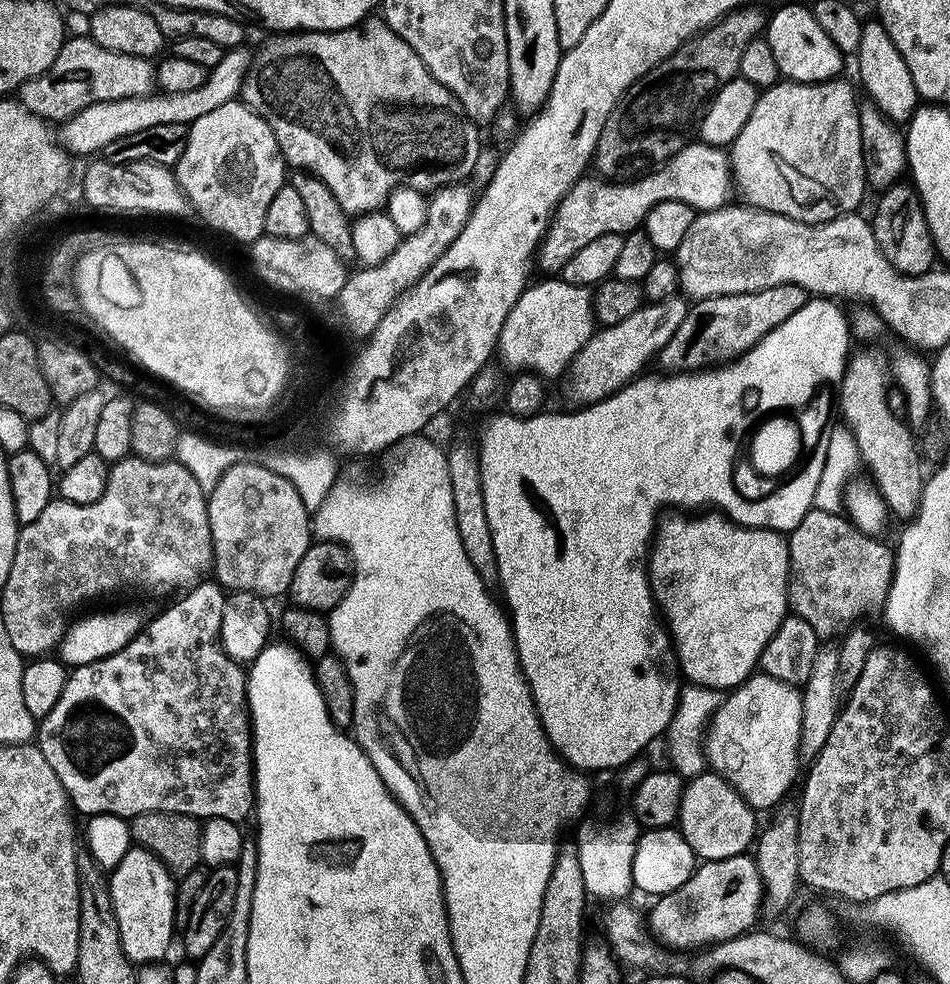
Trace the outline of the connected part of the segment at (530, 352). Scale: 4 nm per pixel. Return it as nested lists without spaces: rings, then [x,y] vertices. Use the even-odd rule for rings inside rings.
[[[540,278],[537,282],[529,283],[524,292],[518,298],[518,302],[514,302],[514,306],[510,310],[510,314],[506,314],[506,322],[502,322],[502,330],[500,331],[500,342],[498,345],[498,356],[501,356],[510,367],[516,368],[512,370],[519,370],[520,372],[534,372],[541,378],[549,378],[548,376],[563,377],[569,370],[569,364],[572,359],[578,354],[584,346],[586,346],[590,337],[594,333],[594,317],[592,315],[592,292],[583,284],[571,284],[562,278]]]

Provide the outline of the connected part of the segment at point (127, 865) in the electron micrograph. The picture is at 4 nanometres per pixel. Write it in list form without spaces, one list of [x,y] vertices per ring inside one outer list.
[[[134,846],[126,854],[126,858],[122,858],[122,862],[118,862],[118,866],[111,869],[107,881],[124,953],[136,966],[163,961],[165,959],[164,955],[168,952],[168,947],[172,944],[172,932],[174,933],[176,928],[177,881],[172,873],[153,852]]]

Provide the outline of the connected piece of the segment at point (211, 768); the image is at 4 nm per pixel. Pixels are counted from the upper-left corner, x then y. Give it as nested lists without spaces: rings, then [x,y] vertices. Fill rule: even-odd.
[[[200,582],[189,587],[181,596],[184,597],[177,604],[172,604],[165,612],[158,613],[149,624],[147,621],[136,633],[136,637],[113,656],[73,667],[62,690],[62,698],[58,698],[58,702],[54,702],[54,710],[50,710],[50,714],[46,714],[39,721],[38,746],[46,762],[50,762],[54,774],[58,774],[69,803],[77,813],[80,811],[84,816],[113,813],[116,816],[131,818],[148,812],[172,812],[186,813],[187,816],[194,816],[199,820],[216,817],[241,823],[253,811],[252,722],[248,715],[248,677],[245,669],[237,661],[229,660],[224,655],[224,648],[220,645],[225,589],[215,582]]]

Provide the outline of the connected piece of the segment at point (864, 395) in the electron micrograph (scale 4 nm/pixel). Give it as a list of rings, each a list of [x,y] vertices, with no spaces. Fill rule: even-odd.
[[[853,351],[838,389],[838,408],[844,411],[843,423],[856,440],[861,461],[872,471],[875,487],[887,504],[887,511],[893,517],[896,515],[900,522],[907,522],[920,510],[926,472],[920,469],[921,451],[917,437],[914,434],[912,437],[913,429],[891,412],[885,400],[885,389],[880,389],[880,384],[889,383],[889,380],[886,360],[878,353]]]

